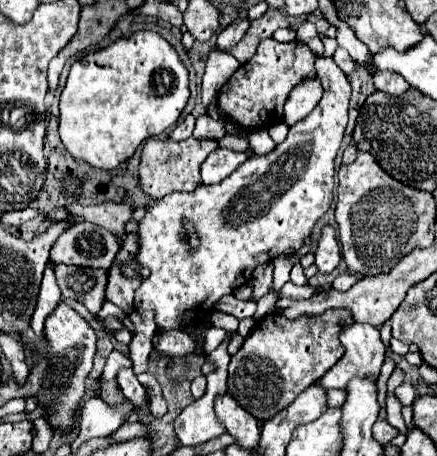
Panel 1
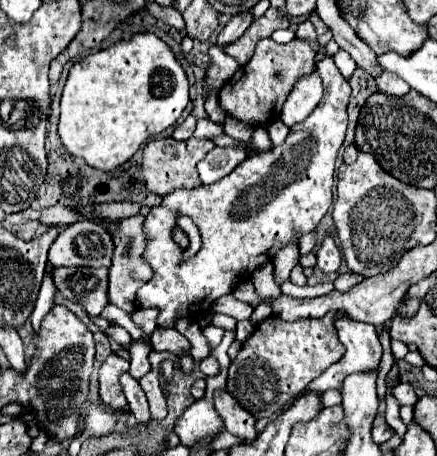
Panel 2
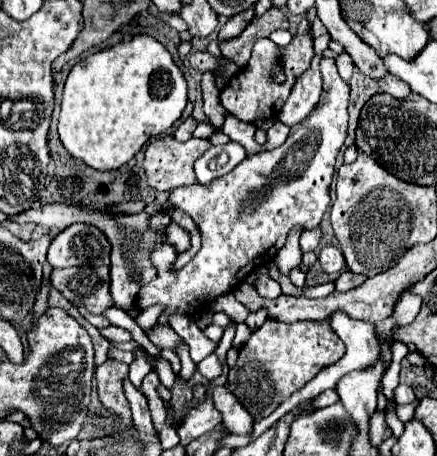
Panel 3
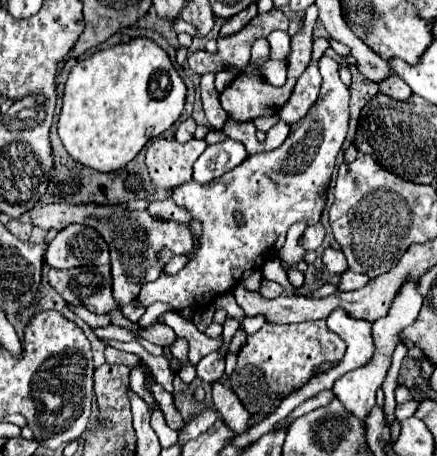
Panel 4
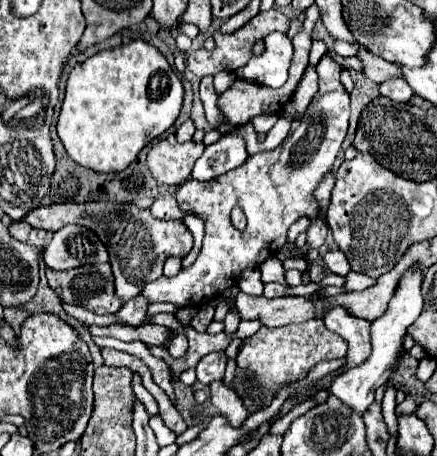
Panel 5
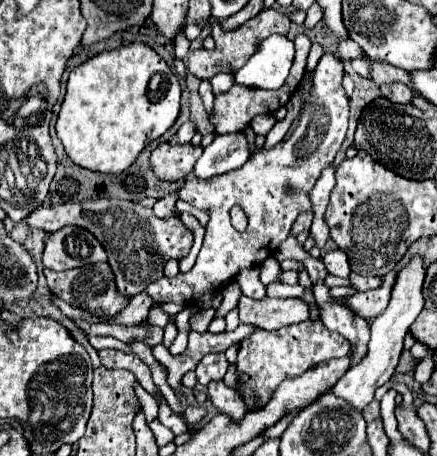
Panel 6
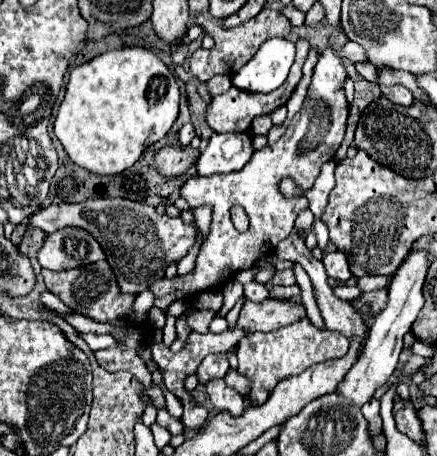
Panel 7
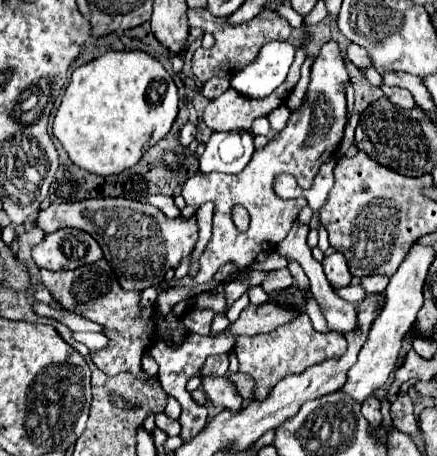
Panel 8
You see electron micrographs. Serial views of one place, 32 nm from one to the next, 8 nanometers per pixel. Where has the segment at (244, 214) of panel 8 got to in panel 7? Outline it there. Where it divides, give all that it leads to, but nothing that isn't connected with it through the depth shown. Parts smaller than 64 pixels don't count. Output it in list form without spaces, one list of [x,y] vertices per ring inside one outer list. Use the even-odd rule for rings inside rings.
[[[234,205],[231,208],[231,220],[239,232],[247,231],[249,227],[249,218],[240,205]]]

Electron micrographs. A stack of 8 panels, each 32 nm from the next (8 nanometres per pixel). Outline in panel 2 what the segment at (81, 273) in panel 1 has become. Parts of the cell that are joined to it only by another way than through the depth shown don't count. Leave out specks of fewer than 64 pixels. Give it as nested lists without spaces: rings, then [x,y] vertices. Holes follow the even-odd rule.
[[[54,268],[54,286],[64,298],[78,302],[90,316],[98,316],[108,300],[108,268]]]

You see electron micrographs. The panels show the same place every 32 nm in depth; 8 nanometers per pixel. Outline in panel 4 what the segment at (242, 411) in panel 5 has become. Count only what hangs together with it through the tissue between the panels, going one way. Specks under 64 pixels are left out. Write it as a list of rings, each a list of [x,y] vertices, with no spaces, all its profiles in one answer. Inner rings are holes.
[[[220,382],[212,384],[212,404],[214,408],[220,412],[220,416],[224,418],[224,422],[236,430],[236,432],[246,432],[248,430],[248,420],[250,414],[246,412],[246,408],[240,404],[238,396],[230,392],[230,388],[226,388]]]

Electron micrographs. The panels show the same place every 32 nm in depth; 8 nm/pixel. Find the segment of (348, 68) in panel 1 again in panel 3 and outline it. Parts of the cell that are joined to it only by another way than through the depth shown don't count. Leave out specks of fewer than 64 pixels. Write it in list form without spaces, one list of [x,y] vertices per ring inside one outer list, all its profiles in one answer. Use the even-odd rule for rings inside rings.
[[[342,52],[342,54],[338,54],[335,60],[341,78],[348,83],[355,66],[352,58],[347,52]]]

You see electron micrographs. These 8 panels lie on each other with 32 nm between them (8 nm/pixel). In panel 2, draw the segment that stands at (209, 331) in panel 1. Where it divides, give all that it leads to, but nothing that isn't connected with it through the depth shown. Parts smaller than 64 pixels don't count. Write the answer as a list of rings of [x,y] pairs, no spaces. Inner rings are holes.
[[[208,326],[208,328],[204,328],[204,336],[208,338],[208,342],[212,344],[212,348],[216,348],[218,344],[220,344],[220,340],[222,340],[222,336],[224,336],[224,330],[222,328],[218,328],[218,326]]]

